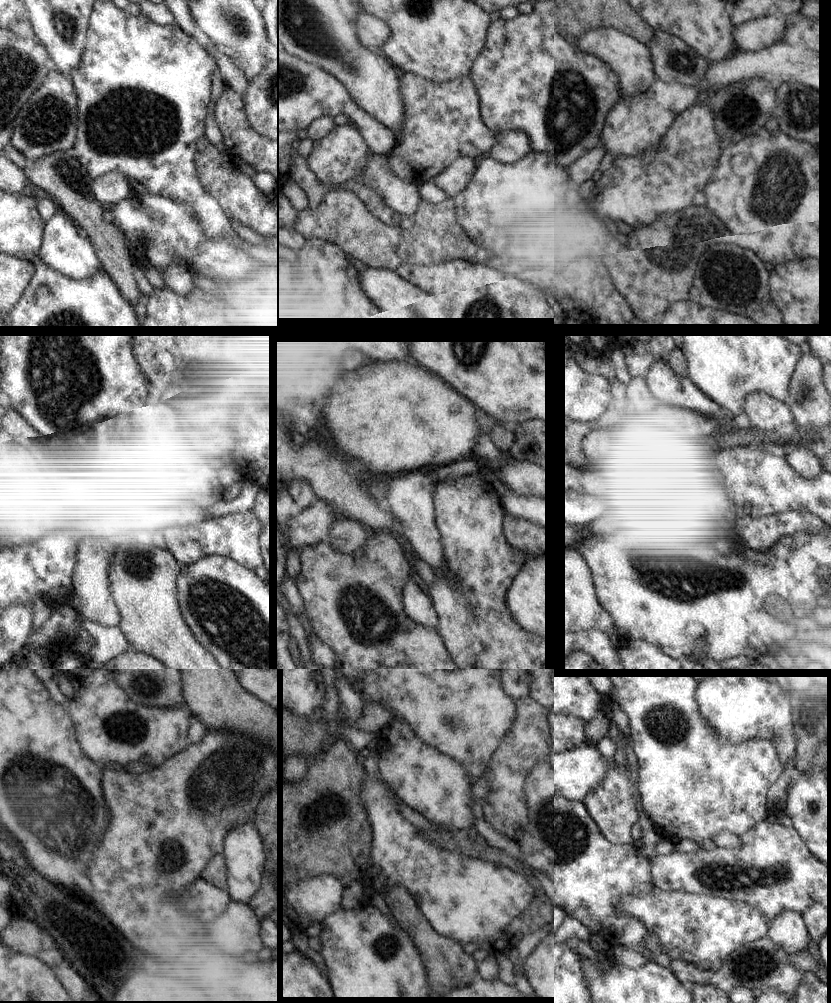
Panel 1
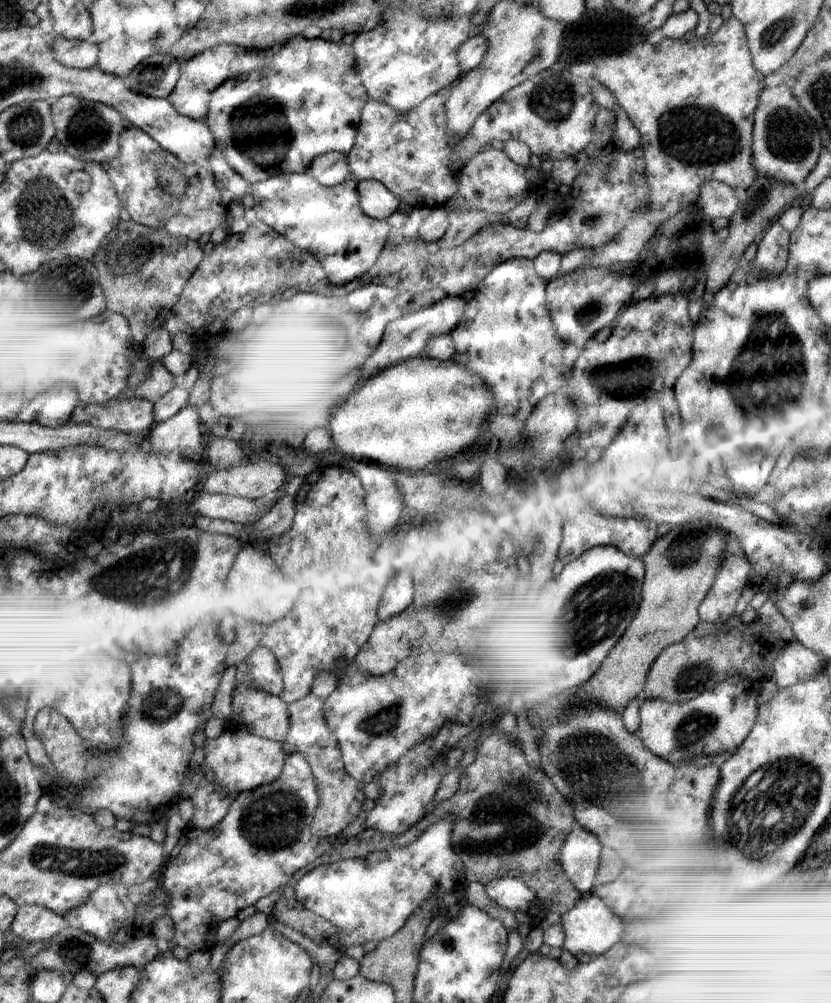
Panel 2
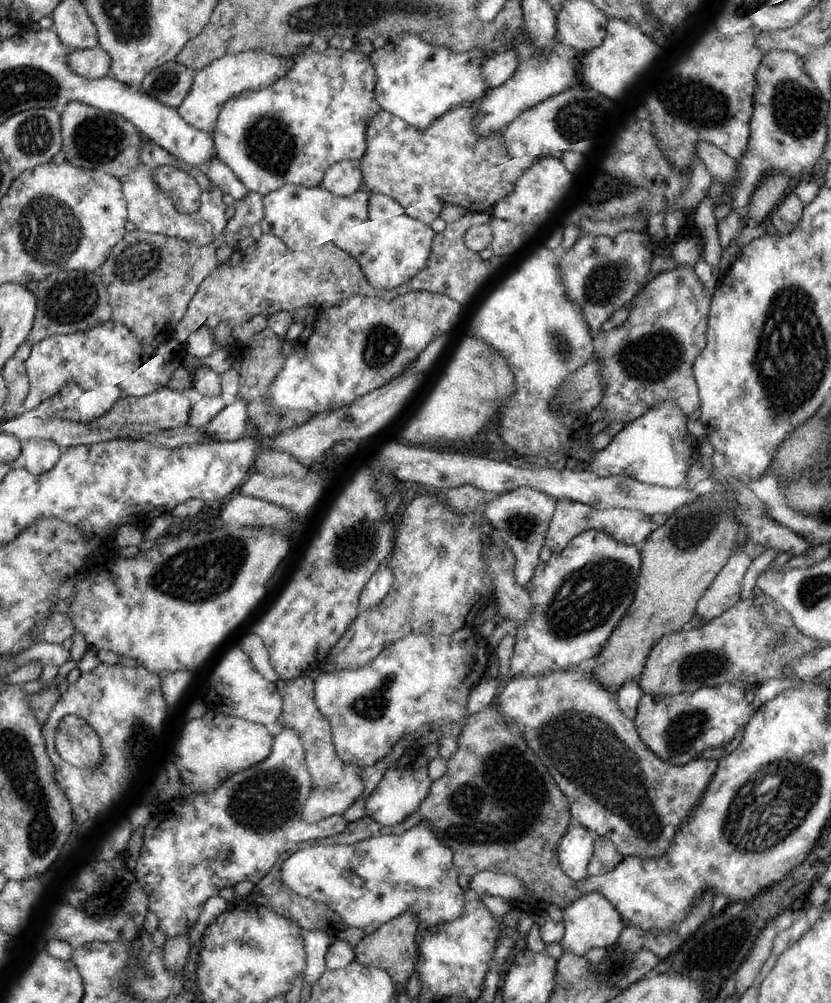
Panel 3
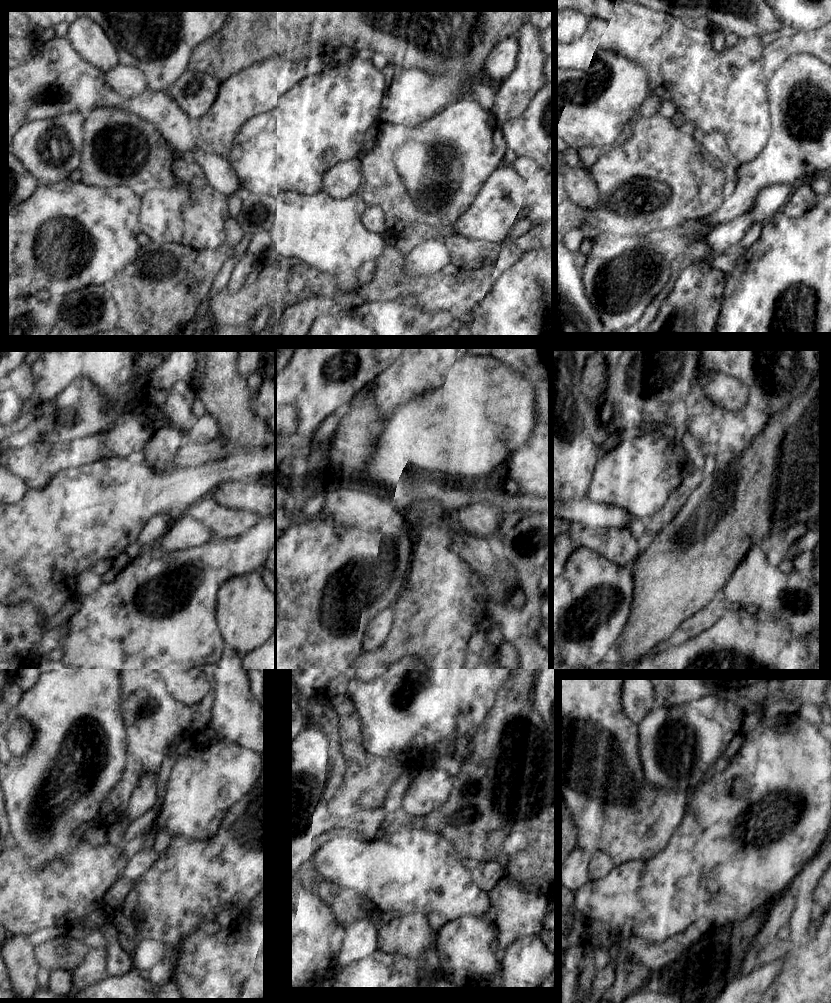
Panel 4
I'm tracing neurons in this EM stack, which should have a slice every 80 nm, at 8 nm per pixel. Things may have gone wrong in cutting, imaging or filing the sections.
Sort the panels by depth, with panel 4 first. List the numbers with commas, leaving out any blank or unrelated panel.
4, 3, 2, 1

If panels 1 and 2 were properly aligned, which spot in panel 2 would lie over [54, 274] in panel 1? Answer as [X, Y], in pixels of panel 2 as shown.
[779, 290]

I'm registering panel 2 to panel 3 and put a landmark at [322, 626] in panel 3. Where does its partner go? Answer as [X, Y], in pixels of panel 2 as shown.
[338, 643]

